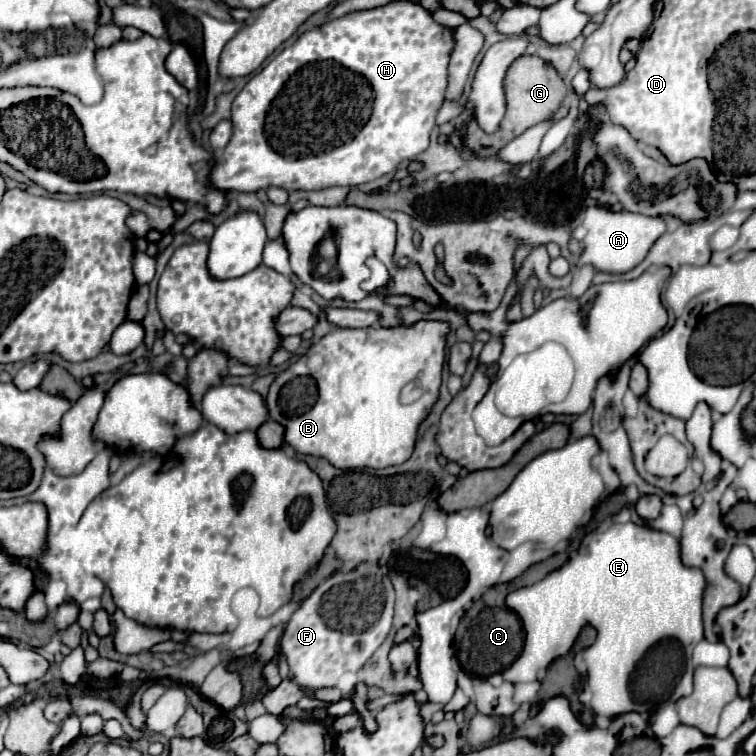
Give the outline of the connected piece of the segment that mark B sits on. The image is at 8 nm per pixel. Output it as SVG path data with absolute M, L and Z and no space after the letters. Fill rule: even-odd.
M418 321L412 327L394 329L332 329L308 353L282 371L270 385L266 405L270 417L284 425L284 441L302 455L314 455L330 461L338 469L372 467L382 469L400 465L412 455L418 425L438 399L444 365L444 337L448 325L440 321ZM420 381L422 395L414 403L400 403L400 391L406 383Z

